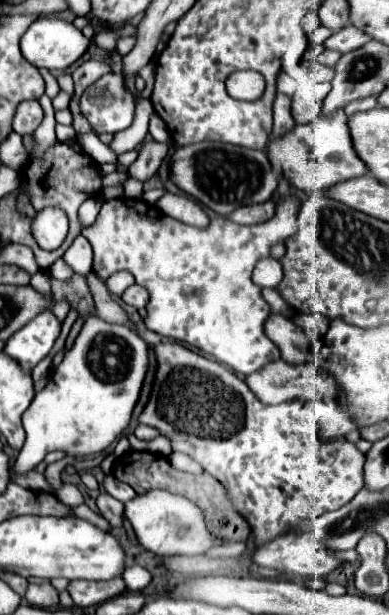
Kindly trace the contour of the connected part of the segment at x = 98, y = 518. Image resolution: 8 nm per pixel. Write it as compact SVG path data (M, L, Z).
M86 504L71 507L71 513L79 518L84 518L91 523L95 523L95 525L99 525L103 531L111 531L111 529L113 529L113 527L107 523L107 519L103 519L101 515L93 512Z

